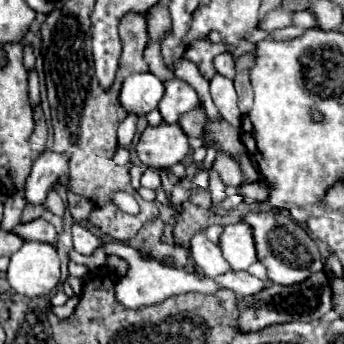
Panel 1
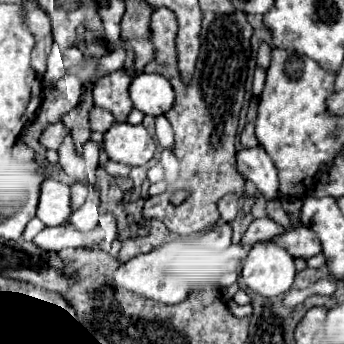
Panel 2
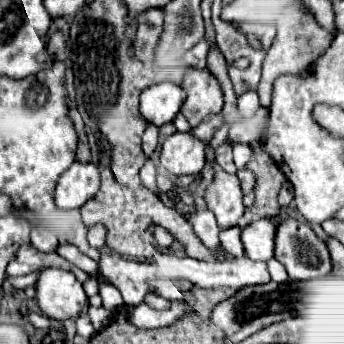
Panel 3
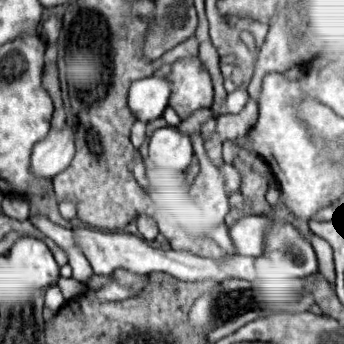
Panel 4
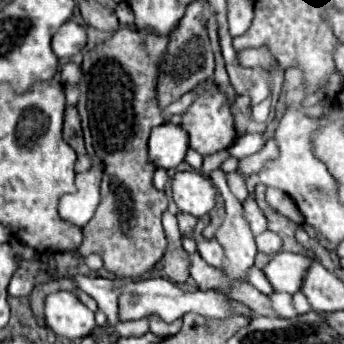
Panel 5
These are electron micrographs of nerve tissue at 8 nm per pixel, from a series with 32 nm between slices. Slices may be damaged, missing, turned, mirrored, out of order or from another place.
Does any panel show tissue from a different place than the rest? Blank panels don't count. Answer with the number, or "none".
none

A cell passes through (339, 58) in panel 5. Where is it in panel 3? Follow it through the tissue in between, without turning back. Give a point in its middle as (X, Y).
(323, 9)

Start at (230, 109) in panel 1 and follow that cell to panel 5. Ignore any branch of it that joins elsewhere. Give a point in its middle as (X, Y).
(246, 145)

